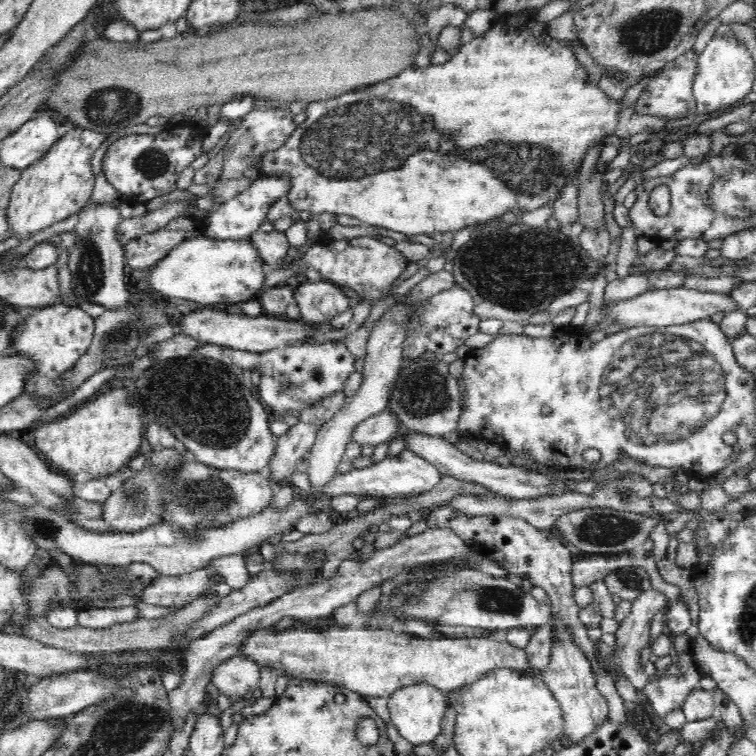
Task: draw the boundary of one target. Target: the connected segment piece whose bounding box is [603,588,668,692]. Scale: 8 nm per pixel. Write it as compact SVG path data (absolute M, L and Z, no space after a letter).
M650 588L646 592L640 594L636 600L630 602L629 615L619 622L619 628L614 636L616 636L616 645L614 647L614 654L611 657L605 658L604 664L606 671L615 671L626 676L640 692L649 683L650 675L648 675L642 662L640 662L640 654L642 648L648 646L651 641L650 624L652 617L659 611L668 607L666 597L659 591Z

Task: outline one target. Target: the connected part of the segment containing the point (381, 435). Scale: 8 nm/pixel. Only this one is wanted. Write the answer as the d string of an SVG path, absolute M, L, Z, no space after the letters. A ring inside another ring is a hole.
M386 408L359 422L355 426L351 439L361 447L363 444L379 445L382 442L390 443L406 432L400 417L392 409Z

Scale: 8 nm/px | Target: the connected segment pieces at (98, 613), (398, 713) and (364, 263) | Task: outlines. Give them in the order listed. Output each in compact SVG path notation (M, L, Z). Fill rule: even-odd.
M134 605L122 608L79 608L78 622L80 626L102 630L111 626L136 620L137 608Z
M426 684L406 686L396 690L387 699L390 720L400 736L415 746L433 742L440 734L448 704L445 695L437 688Z
M372 236L342 238L330 242L322 237L302 258L305 267L312 267L324 280L336 286L348 287L366 301L376 301L389 293L401 273L406 270L409 260L395 247L389 247Z

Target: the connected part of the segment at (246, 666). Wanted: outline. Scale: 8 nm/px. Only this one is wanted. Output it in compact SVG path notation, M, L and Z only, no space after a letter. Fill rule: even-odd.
M238 653L225 660L214 672L211 682L220 694L230 699L258 694L260 665L246 653Z

